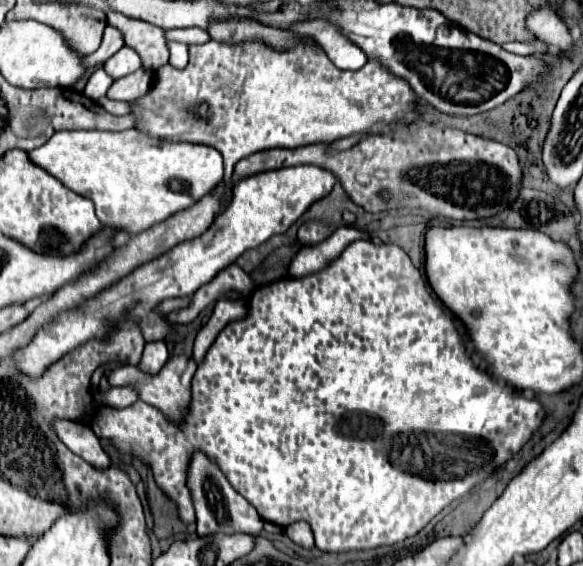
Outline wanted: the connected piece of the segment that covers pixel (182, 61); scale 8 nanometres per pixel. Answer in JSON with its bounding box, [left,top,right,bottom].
[169,42,189,68]

